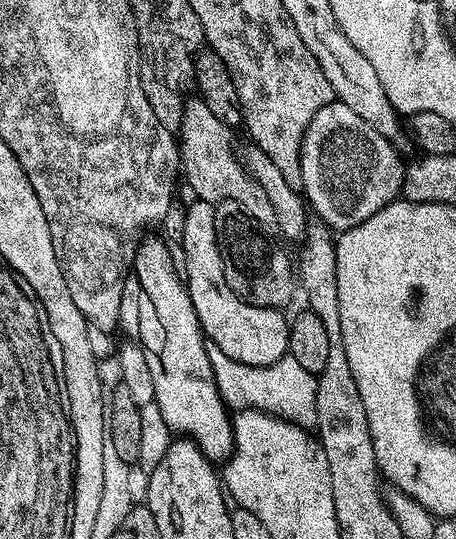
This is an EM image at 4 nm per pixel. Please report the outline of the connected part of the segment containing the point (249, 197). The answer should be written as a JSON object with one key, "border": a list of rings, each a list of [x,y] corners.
{"border":[[[192,95],[184,102],[184,114],[178,126],[178,144],[180,146],[180,168],[182,177],[188,180],[190,188],[201,201],[233,201],[244,208],[259,225],[276,225],[274,203],[262,187],[244,168],[244,162],[238,156],[238,149],[232,146],[233,130],[222,119],[217,119],[214,111],[206,107],[199,95]]]}

